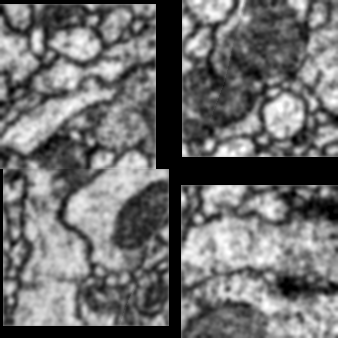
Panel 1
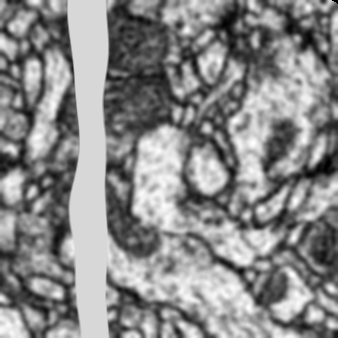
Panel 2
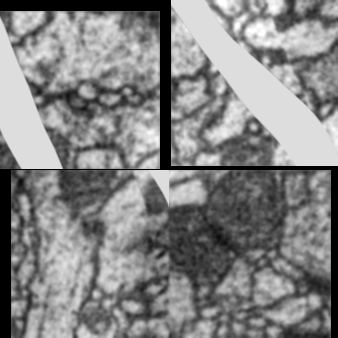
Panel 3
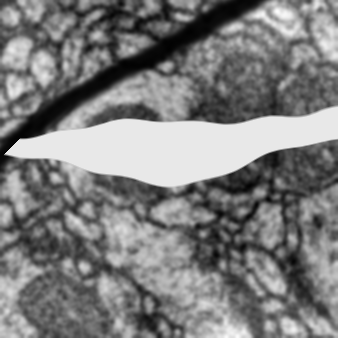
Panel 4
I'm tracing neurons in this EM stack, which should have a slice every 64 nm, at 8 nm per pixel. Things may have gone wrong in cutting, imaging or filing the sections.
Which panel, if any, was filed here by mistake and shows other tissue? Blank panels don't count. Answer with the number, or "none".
none

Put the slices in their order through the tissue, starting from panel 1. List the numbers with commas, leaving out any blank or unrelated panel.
1, 4, 3, 2

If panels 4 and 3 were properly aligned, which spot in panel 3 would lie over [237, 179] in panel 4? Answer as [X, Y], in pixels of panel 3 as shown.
[212, 278]

